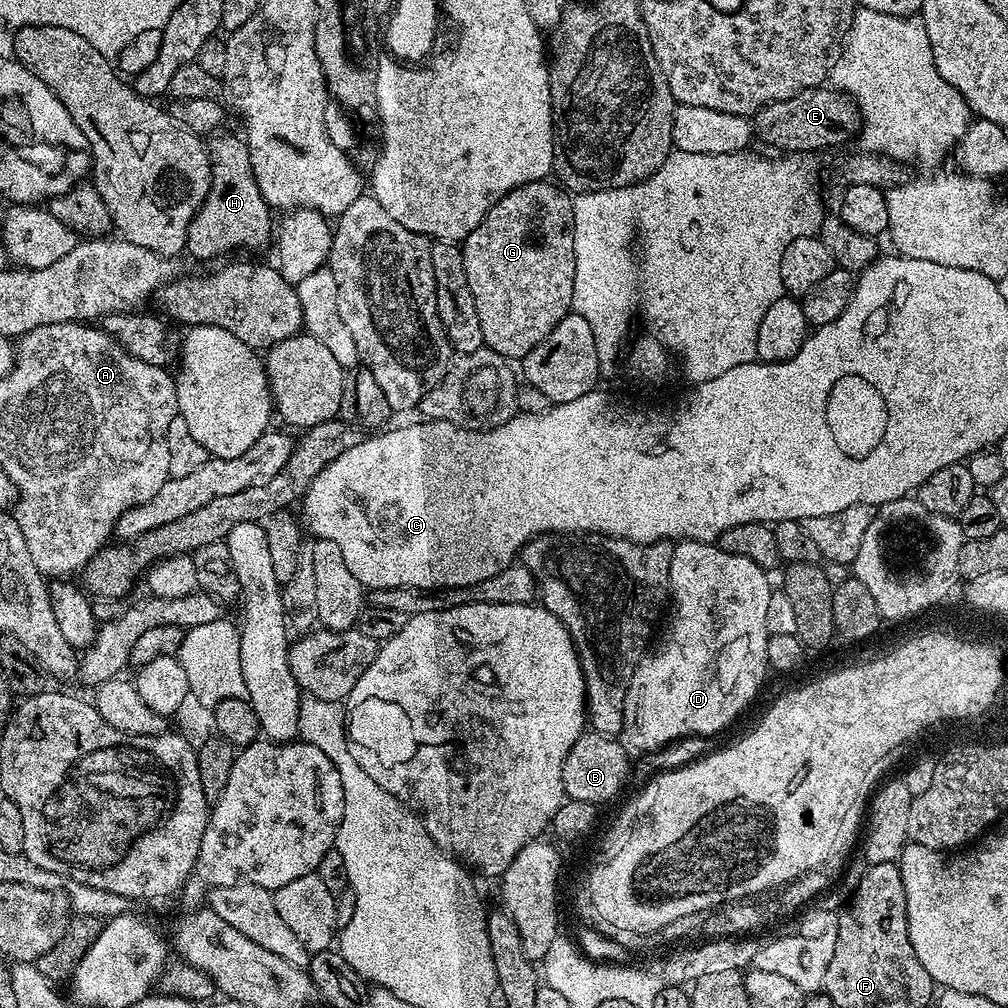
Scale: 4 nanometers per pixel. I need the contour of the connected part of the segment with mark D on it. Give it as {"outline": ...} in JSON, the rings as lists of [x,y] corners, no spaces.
{"outline":[[[681,540],[674,547],[674,558],[670,558],[668,586],[670,608],[672,604],[668,633],[657,648],[655,645],[640,659],[626,690],[622,736],[633,749],[641,748],[644,754],[684,737],[712,738],[759,694],[764,675],[770,672],[766,658],[766,605],[772,589],[767,585],[765,569],[754,566],[750,558],[726,554],[719,543]]]}

